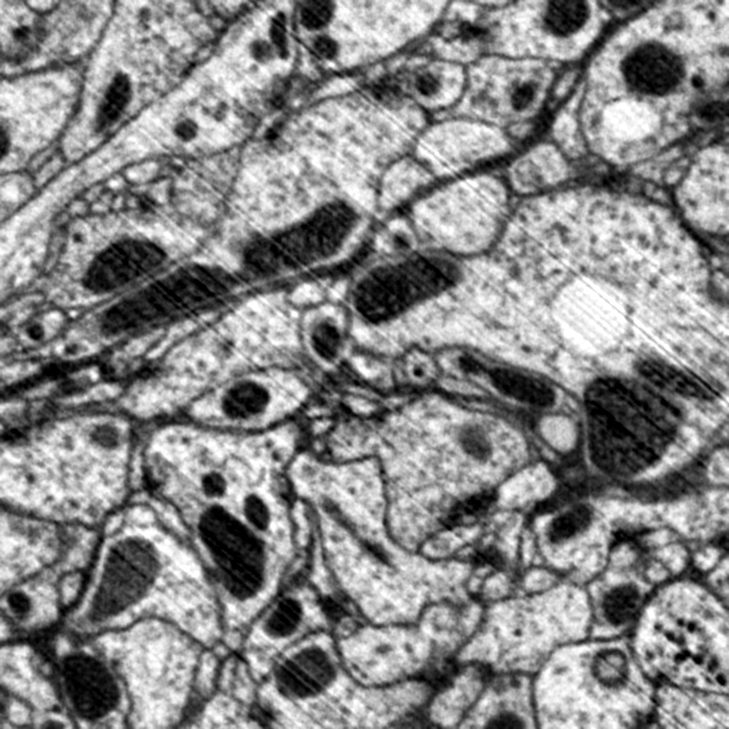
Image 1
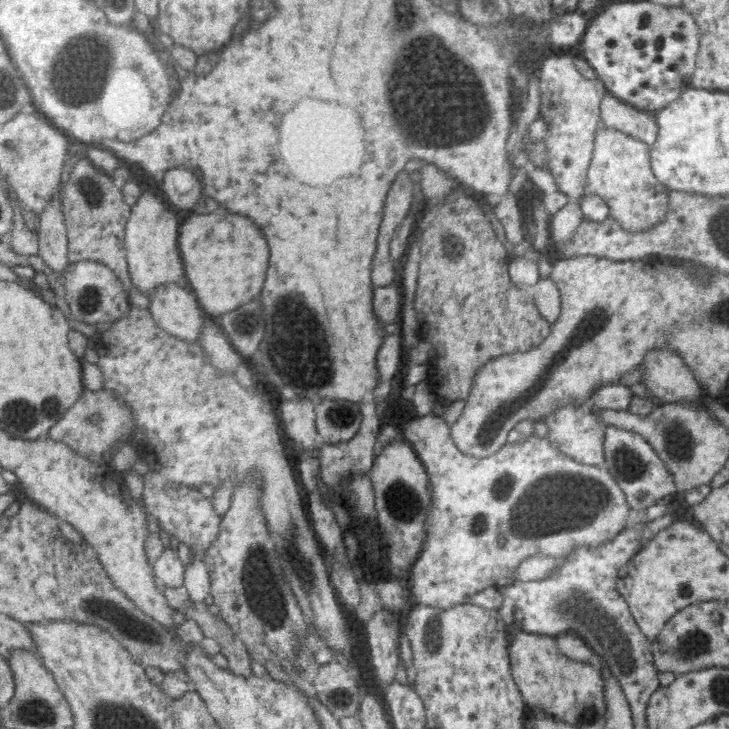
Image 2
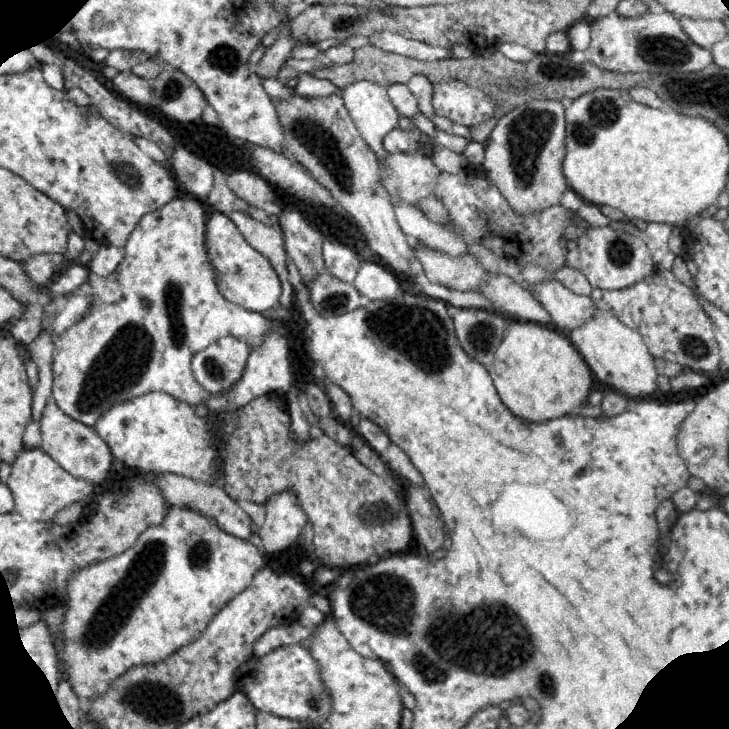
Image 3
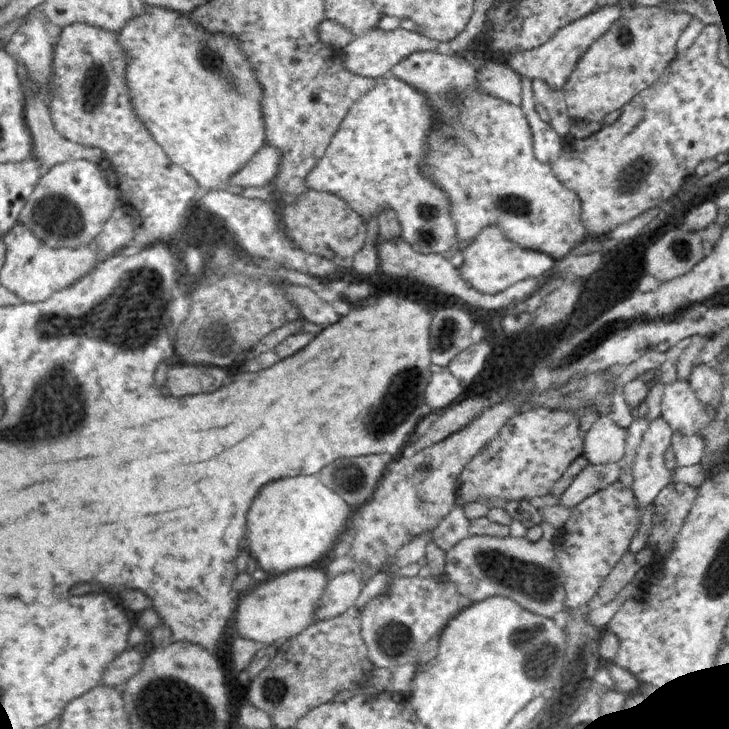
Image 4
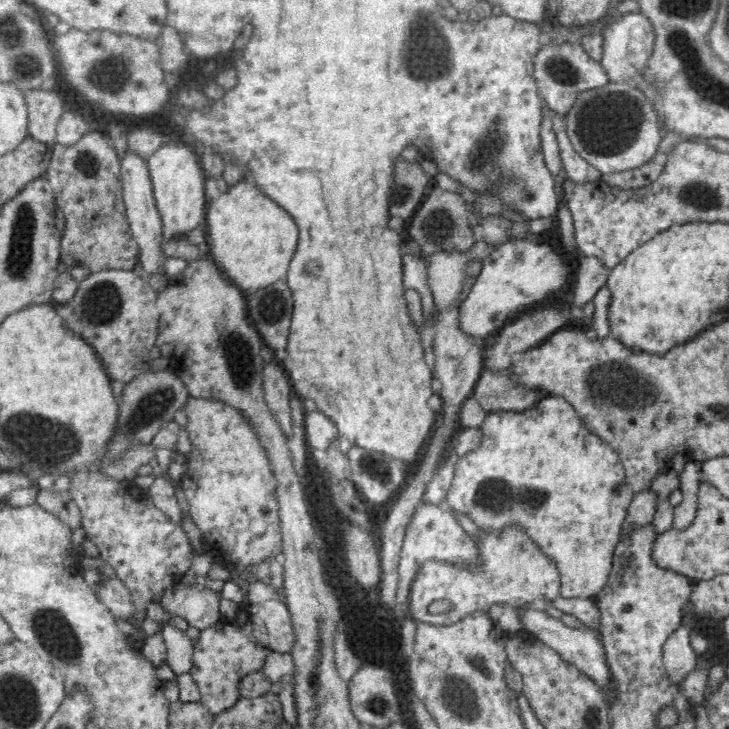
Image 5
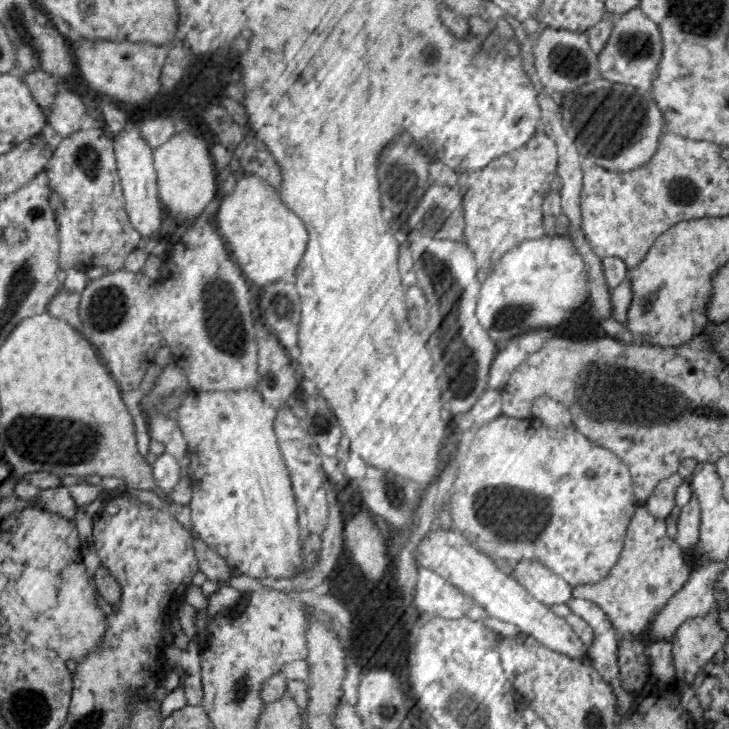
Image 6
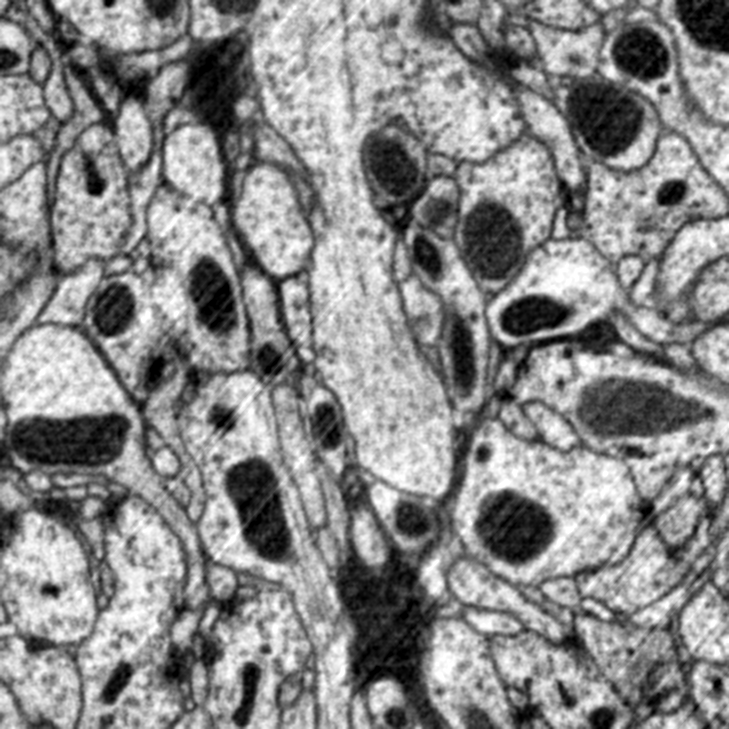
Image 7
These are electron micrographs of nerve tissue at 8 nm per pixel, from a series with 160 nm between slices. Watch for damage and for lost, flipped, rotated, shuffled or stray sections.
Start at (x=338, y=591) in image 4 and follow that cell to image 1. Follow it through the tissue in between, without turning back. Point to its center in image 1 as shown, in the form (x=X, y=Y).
(x=407, y=177)

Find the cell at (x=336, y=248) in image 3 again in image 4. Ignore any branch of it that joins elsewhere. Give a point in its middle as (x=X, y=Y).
(x=465, y=366)

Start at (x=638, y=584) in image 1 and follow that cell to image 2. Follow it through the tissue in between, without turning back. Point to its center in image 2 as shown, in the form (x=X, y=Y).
(x=615, y=113)

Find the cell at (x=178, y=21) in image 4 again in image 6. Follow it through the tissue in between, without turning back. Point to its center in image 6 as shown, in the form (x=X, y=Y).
(x=672, y=287)

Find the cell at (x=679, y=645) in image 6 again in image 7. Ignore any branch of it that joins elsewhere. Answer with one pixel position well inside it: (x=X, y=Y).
(x=707, y=627)

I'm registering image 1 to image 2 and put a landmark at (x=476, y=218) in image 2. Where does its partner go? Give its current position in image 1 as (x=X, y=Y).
(x=513, y=474)

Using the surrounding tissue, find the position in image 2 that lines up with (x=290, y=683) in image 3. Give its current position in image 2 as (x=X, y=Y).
(x=616, y=155)

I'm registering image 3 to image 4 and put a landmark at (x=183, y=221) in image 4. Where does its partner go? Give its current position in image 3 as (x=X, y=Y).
(x=282, y=581)

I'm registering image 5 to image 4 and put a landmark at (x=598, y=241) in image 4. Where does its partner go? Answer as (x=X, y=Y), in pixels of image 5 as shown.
(x=402, y=626)

